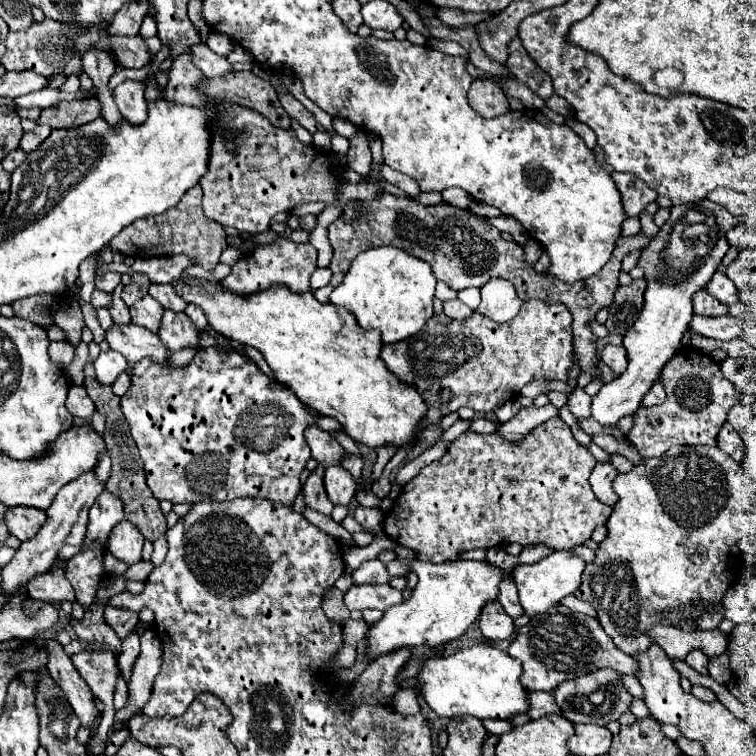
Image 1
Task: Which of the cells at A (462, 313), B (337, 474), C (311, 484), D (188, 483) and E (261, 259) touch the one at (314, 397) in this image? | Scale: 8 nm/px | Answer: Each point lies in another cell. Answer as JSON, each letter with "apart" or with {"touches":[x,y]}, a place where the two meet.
{"A":"apart","B":"apart","C":"apart","D":{"touches":[294,394]},"E":{"touches":[263,289]}}

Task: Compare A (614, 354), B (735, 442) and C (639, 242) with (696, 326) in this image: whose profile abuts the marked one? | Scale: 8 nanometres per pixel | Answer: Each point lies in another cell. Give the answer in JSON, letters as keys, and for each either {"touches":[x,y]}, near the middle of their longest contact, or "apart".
{"A":"apart","B":"apart","C":"apart"}

